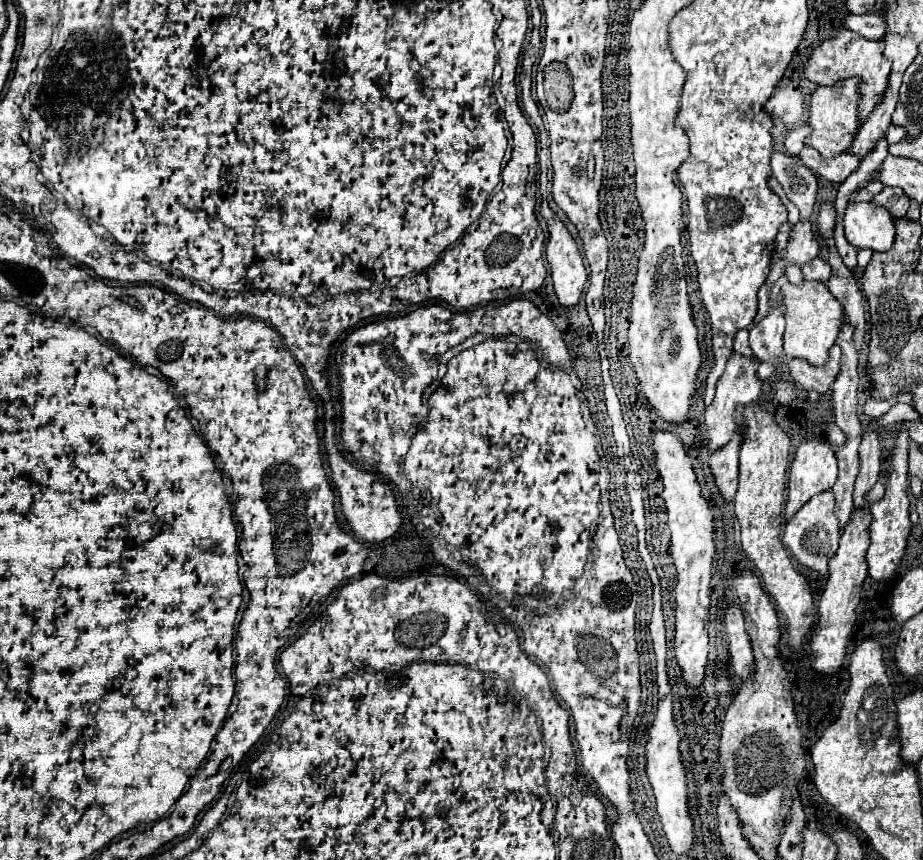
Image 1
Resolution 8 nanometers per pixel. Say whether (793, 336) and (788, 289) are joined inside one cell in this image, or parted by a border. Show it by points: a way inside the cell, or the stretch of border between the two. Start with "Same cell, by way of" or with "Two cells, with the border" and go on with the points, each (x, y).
Same cell, by way of (792, 313)

